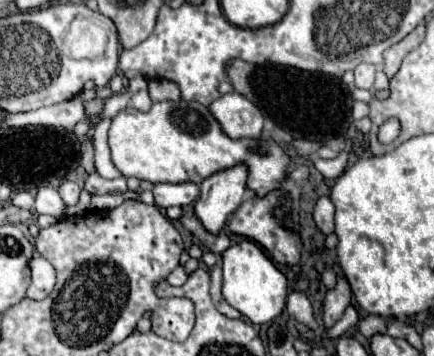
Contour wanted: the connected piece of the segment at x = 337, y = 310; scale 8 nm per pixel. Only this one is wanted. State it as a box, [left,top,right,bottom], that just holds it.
[323,264,351,328]

